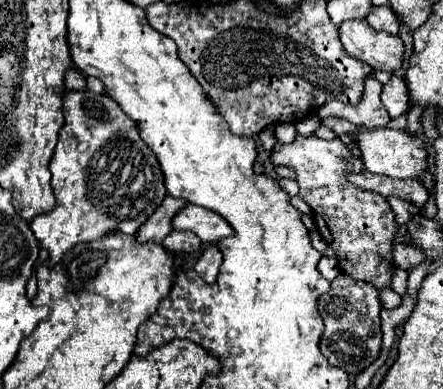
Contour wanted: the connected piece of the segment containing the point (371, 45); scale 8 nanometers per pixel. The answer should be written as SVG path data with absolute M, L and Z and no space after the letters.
M346 20L338 30L344 50L374 70L396 72L402 66L404 44L400 36L378 32L366 20Z

